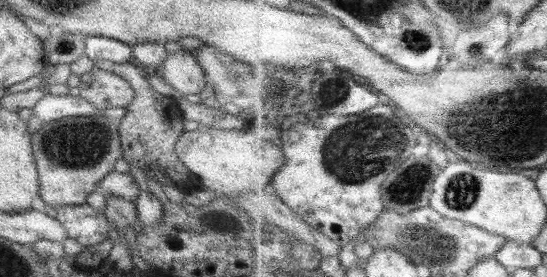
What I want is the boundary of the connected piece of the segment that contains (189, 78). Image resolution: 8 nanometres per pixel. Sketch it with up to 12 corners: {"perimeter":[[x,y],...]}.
{"perimeter":[[184,49],[168,54],[159,74],[182,97],[205,88],[202,68]]}

